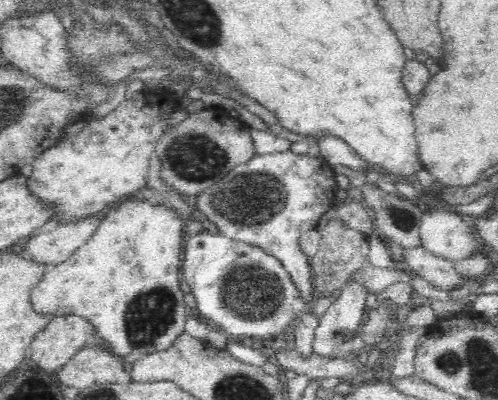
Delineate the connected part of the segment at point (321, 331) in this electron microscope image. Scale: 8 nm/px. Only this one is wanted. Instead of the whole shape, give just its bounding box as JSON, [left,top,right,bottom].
[314,276,370,358]

